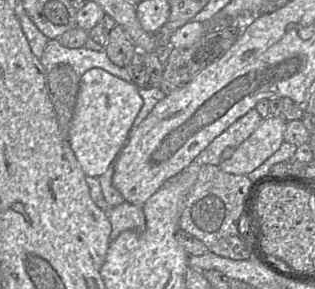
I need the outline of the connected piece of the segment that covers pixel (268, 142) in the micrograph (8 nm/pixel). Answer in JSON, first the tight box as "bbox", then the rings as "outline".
{"bbox":[219,116,287,174],"outline":[[[268,116],[263,119],[260,126],[235,149],[233,155],[230,158],[221,161],[219,167],[224,172],[230,174],[249,174],[279,149],[284,142],[283,134],[286,128],[286,123],[287,120],[285,120],[283,116]]]}

